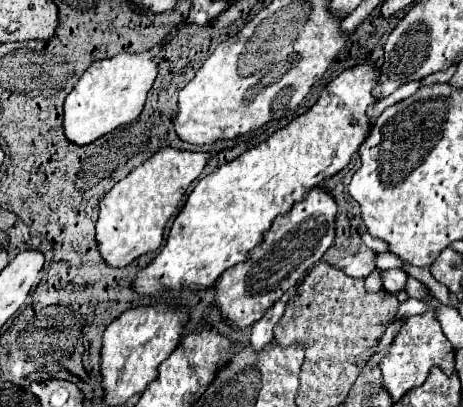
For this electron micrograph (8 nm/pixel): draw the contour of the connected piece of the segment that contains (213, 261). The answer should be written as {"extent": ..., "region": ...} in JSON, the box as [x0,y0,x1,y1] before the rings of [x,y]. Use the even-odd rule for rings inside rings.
{"extent":[134,62,378,296],"region":[[[362,62],[344,70],[336,80],[332,80],[324,88],[320,100],[308,112],[294,118],[286,128],[274,132],[268,140],[264,140],[256,148],[244,152],[236,160],[222,164],[220,168],[204,176],[194,186],[184,208],[176,216],[162,252],[152,260],[150,266],[140,270],[138,276],[134,278],[136,292],[144,296],[156,296],[162,288],[168,290],[180,290],[182,286],[192,290],[208,288],[216,284],[216,280],[222,276],[224,270],[228,270],[238,262],[248,260],[250,250],[264,240],[264,232],[270,228],[272,220],[278,214],[288,212],[294,202],[300,202],[304,194],[310,188],[318,186],[324,178],[330,178],[336,172],[340,172],[350,162],[352,154],[364,144],[372,126],[366,110],[370,104],[378,102],[378,98],[372,94],[376,86],[378,86],[378,68],[374,62]]]}

